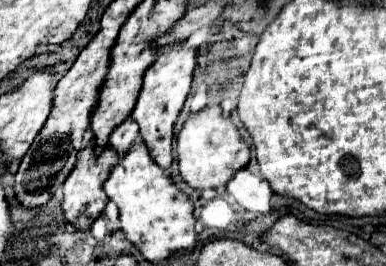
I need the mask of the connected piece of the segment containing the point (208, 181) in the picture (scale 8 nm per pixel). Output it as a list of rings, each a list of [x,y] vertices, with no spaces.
[[[209,106],[187,118],[177,136],[177,156],[181,178],[195,190],[225,188],[233,174],[245,168],[251,160],[249,146],[241,140],[239,130],[231,122],[231,118],[223,118],[221,106]]]

